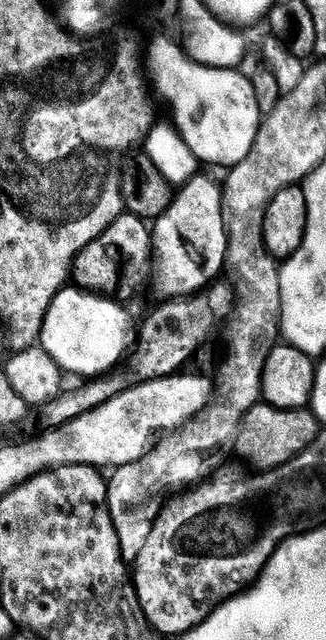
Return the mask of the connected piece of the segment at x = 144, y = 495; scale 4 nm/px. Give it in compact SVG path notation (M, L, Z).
M182 441L168 446L167 449L158 450L154 455L154 461L151 457L145 455L139 461L115 468L108 477L108 507L112 523L116 527L116 535L120 539L122 559L127 563L133 563L140 555L145 540L152 533L152 527L162 514L171 494L203 480L202 464L206 461L205 455Z

